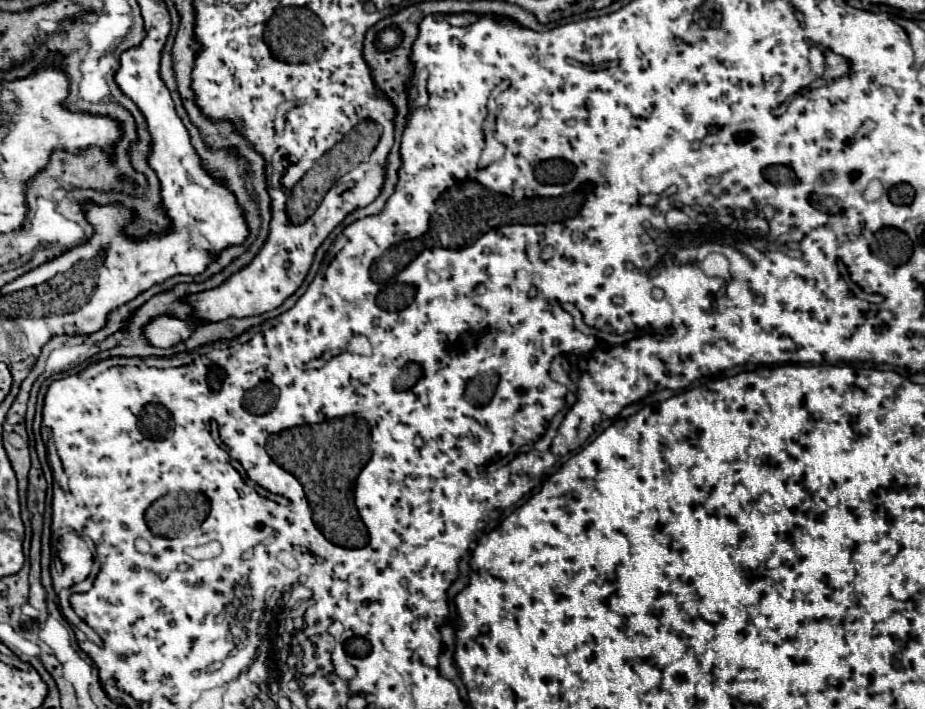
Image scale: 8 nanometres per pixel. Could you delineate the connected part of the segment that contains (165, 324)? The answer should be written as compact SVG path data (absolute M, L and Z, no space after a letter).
M169 315L157 317L145 327L145 335L155 347L173 347L175 343L187 339L195 327L195 321L177 321Z

